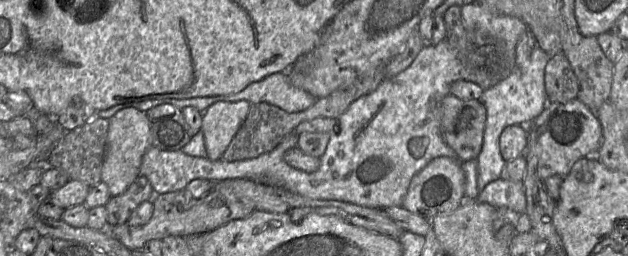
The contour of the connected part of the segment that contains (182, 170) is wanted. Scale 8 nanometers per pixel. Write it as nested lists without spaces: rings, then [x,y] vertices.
[[[446,40],[439,44],[425,44],[407,69],[392,78],[385,78],[374,91],[355,100],[337,119],[338,128],[330,134],[325,153],[319,158],[320,166],[313,173],[295,169],[285,162],[285,153],[297,146],[298,134],[292,132],[272,151],[242,161],[211,161],[208,158],[187,155],[181,150],[164,151],[150,146],[143,155],[140,175],[148,179],[155,195],[184,190],[194,179],[207,179],[212,182],[248,179],[281,187],[310,199],[339,201],[375,209],[401,207],[412,178],[428,163],[439,157],[458,159],[456,152],[447,145],[441,133],[442,100],[450,94],[451,85],[458,80],[476,83],[483,90],[497,84],[497,78],[488,74],[486,70],[467,67]]]

